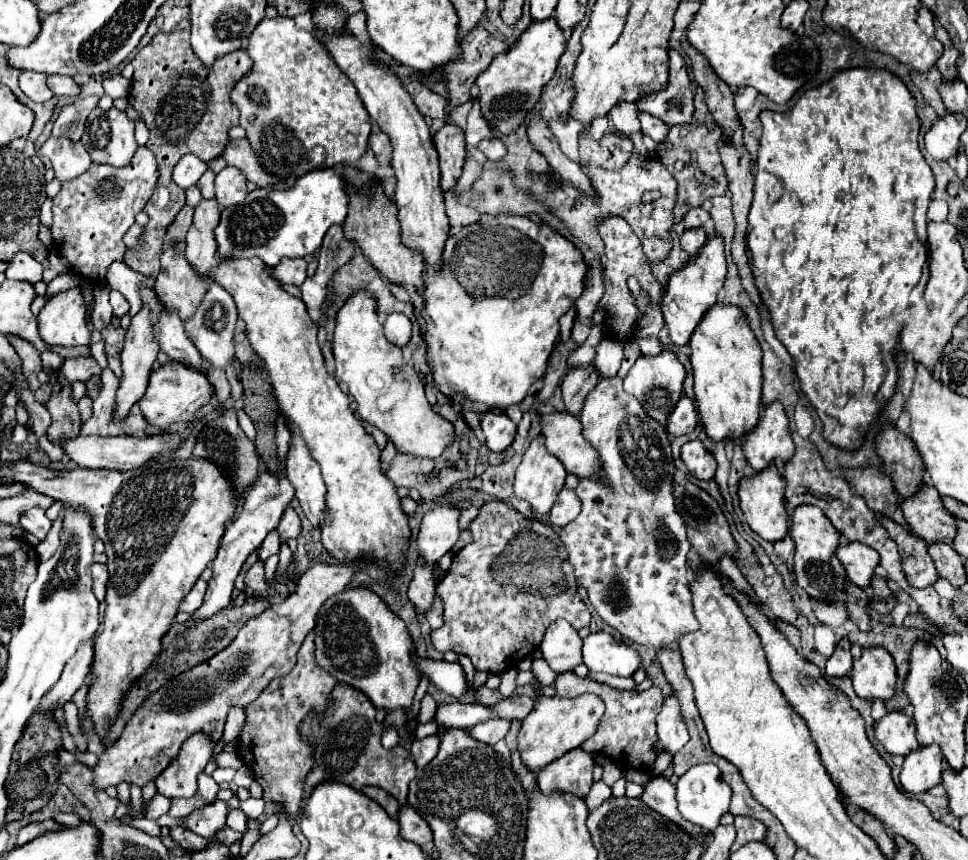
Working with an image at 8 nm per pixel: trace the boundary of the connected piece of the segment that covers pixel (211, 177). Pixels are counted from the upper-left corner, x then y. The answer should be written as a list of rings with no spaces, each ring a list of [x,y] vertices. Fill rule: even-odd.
[[[207,170],[207,172],[205,172],[201,178],[199,178],[199,182],[197,182],[197,188],[201,190],[203,198],[213,198],[213,196],[215,196],[213,182],[215,182],[215,174],[213,174],[211,170]]]

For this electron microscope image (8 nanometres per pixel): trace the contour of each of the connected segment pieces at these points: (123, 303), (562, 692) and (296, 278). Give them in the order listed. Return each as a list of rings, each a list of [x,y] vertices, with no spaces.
[[[111,290],[111,306],[113,306],[113,314],[117,316],[117,318],[121,318],[121,316],[125,316],[127,312],[129,312],[129,302],[127,302],[127,298],[121,294],[121,292],[117,292],[117,290]]]
[[[561,672],[557,674],[557,680],[553,684],[557,696],[561,698],[575,698],[581,694],[597,694],[603,702],[605,702],[605,714],[601,718],[601,724],[597,726],[597,732],[585,740],[585,744],[581,746],[587,752],[596,752],[607,755],[607,758],[616,762],[616,760],[627,760],[629,768],[651,768],[651,764],[655,762],[655,750],[653,744],[657,740],[655,734],[655,718],[657,712],[661,712],[661,704],[663,704],[663,696],[661,690],[657,686],[645,690],[645,692],[629,692],[629,690],[617,690],[611,688],[607,684],[599,684],[591,678],[579,678],[575,672]]]
[[[297,258],[297,260],[281,260],[281,264],[277,264],[277,268],[273,268],[271,272],[283,284],[301,286],[305,280],[305,270],[307,270],[305,258]]]

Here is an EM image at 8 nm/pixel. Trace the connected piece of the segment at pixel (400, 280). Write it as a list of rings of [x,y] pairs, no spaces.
[[[351,166],[345,168],[343,174],[347,178],[347,192],[349,192],[349,214],[343,222],[345,236],[355,240],[361,246],[367,260],[387,282],[397,284],[397,286],[411,286],[415,290],[419,290],[419,288],[425,290],[423,258],[419,252],[413,252],[401,244],[397,208],[391,200],[387,200],[381,184],[377,180],[373,180],[367,172],[351,168]]]

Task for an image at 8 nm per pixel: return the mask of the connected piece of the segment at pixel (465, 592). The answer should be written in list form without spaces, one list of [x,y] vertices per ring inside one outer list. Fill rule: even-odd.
[[[491,500],[479,508],[469,530],[473,542],[453,556],[449,572],[437,586],[437,594],[445,604],[445,624],[431,632],[435,650],[465,654],[477,670],[501,674],[517,666],[521,650],[522,656],[524,651],[525,656],[531,656],[539,648],[547,626],[555,620],[567,620],[575,630],[589,626],[589,608],[577,594],[573,568],[551,526],[521,516],[505,502]],[[499,556],[501,568],[495,570]],[[533,576],[539,576],[539,580]],[[511,582],[545,582],[545,594],[517,588]]]

